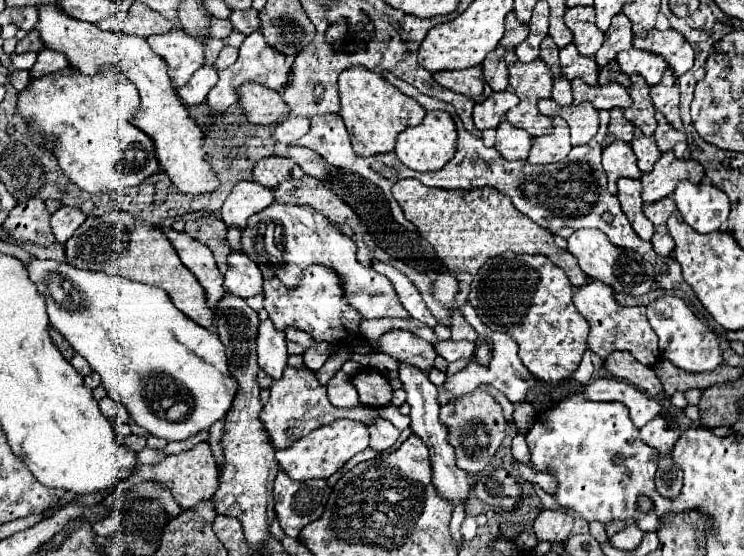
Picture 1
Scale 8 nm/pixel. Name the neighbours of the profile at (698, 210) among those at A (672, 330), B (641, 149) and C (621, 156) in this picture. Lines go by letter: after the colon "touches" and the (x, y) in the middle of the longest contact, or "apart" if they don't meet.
A: apart
B: apart
C: apart

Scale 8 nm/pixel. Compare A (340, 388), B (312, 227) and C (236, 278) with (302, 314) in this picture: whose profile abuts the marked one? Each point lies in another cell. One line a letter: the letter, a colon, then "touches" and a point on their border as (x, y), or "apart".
A: apart
B: touches (334, 272)
C: touches (262, 284)

